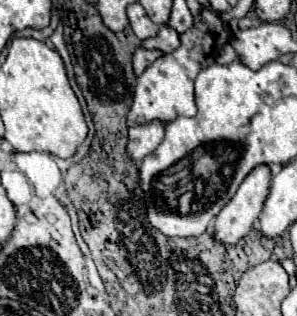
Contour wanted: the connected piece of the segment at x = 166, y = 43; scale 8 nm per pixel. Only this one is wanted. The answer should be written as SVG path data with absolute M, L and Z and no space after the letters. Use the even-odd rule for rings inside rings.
M160 26L160 32L156 38L148 38L148 42L142 42L144 48L162 50L162 52L174 52L180 46L180 34L170 26Z

